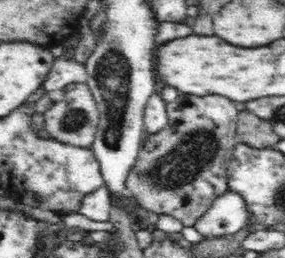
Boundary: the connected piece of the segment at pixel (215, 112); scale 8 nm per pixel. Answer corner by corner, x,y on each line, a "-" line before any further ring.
180,93
174,102
168,102
166,108
167,125
160,132
145,137
134,170
128,176
126,190
144,210
158,215
168,214
177,218
183,226
194,226
210,210
216,198
228,190
227,168
238,143
238,110
226,96
194,96
188,93

